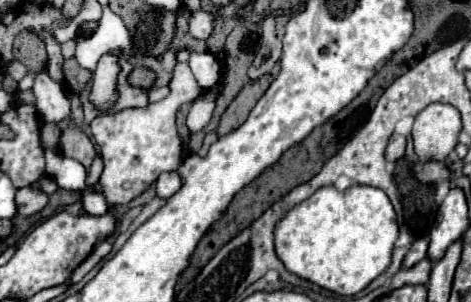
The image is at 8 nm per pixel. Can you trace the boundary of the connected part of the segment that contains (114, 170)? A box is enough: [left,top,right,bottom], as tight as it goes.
[91,62,201,206]

